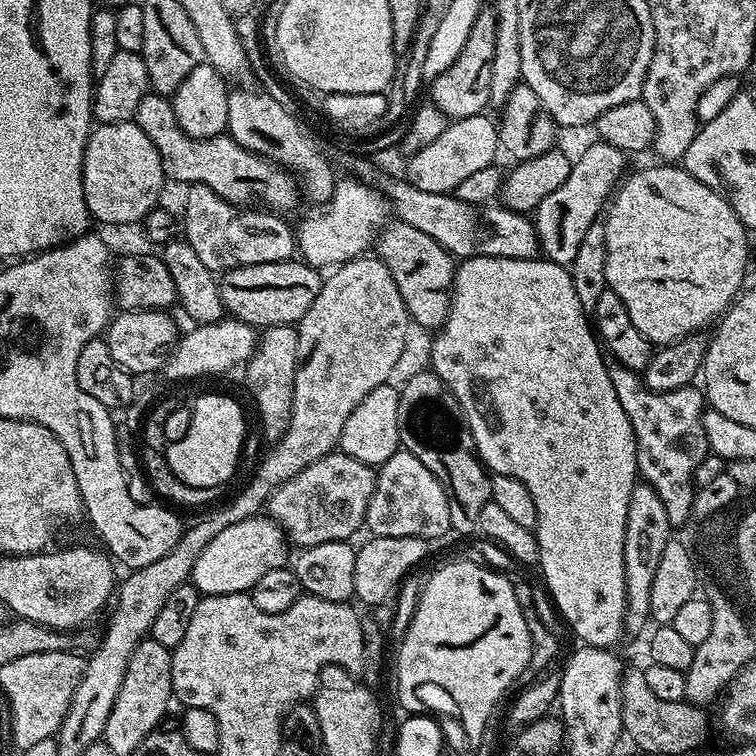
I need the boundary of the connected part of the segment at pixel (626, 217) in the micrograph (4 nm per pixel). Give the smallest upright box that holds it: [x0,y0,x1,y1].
[603,162,750,346]

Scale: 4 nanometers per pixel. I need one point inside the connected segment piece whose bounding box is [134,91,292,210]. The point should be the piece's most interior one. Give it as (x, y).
(235, 174)

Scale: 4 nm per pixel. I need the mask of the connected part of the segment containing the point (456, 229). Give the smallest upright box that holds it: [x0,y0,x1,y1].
[378,176,541,260]

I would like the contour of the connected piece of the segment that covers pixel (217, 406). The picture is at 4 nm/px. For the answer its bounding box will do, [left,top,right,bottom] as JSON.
[163,392,244,487]

